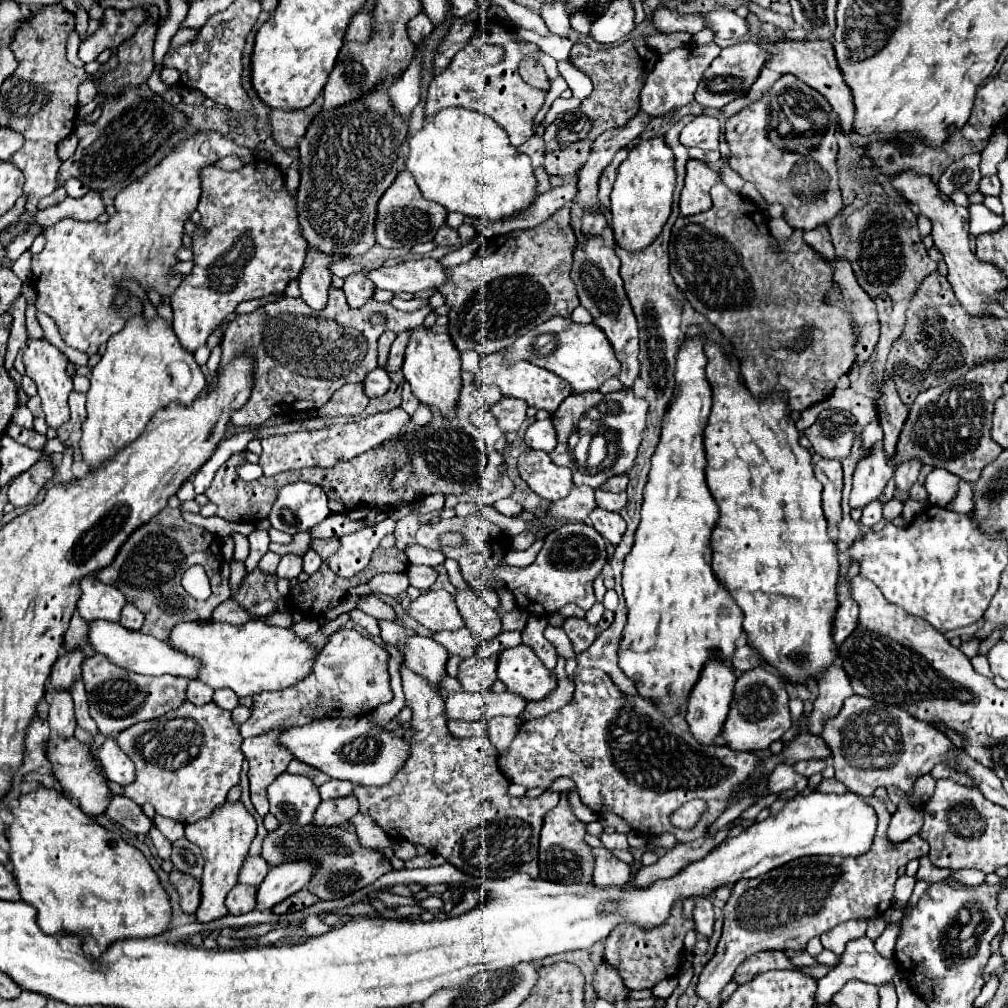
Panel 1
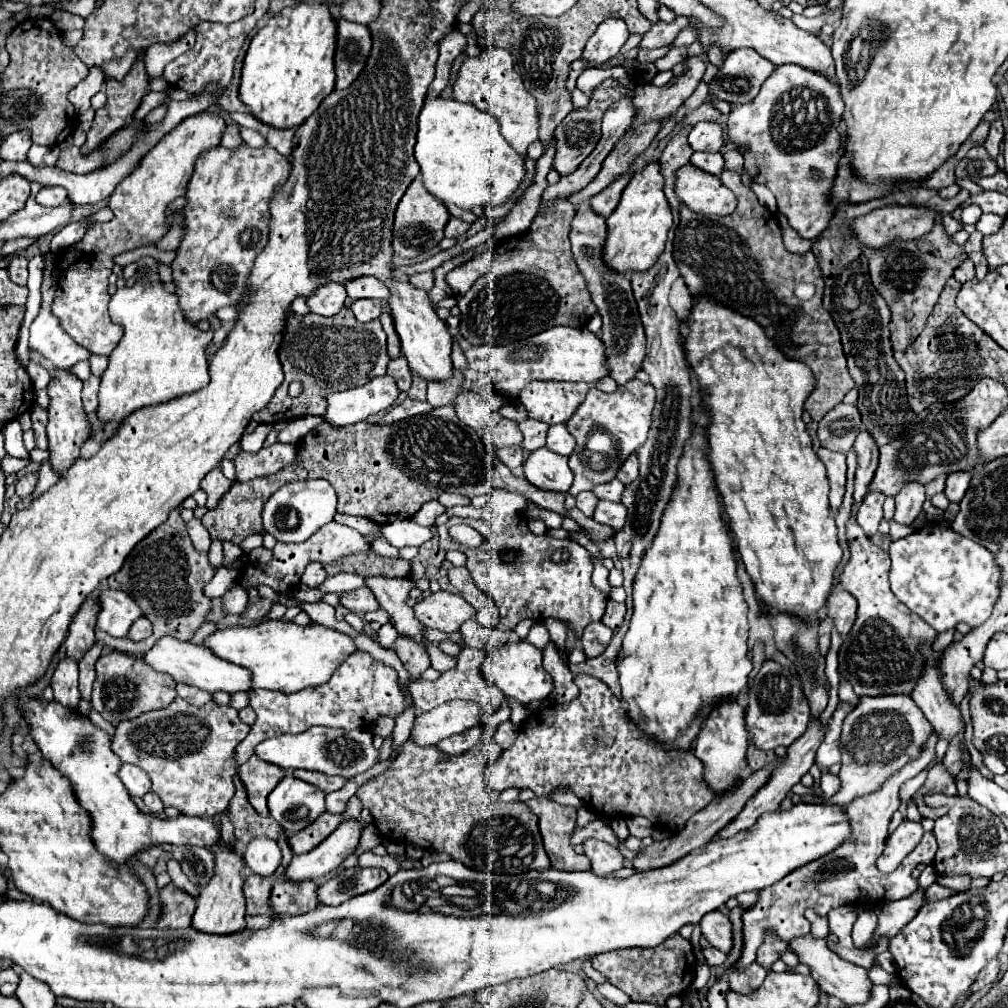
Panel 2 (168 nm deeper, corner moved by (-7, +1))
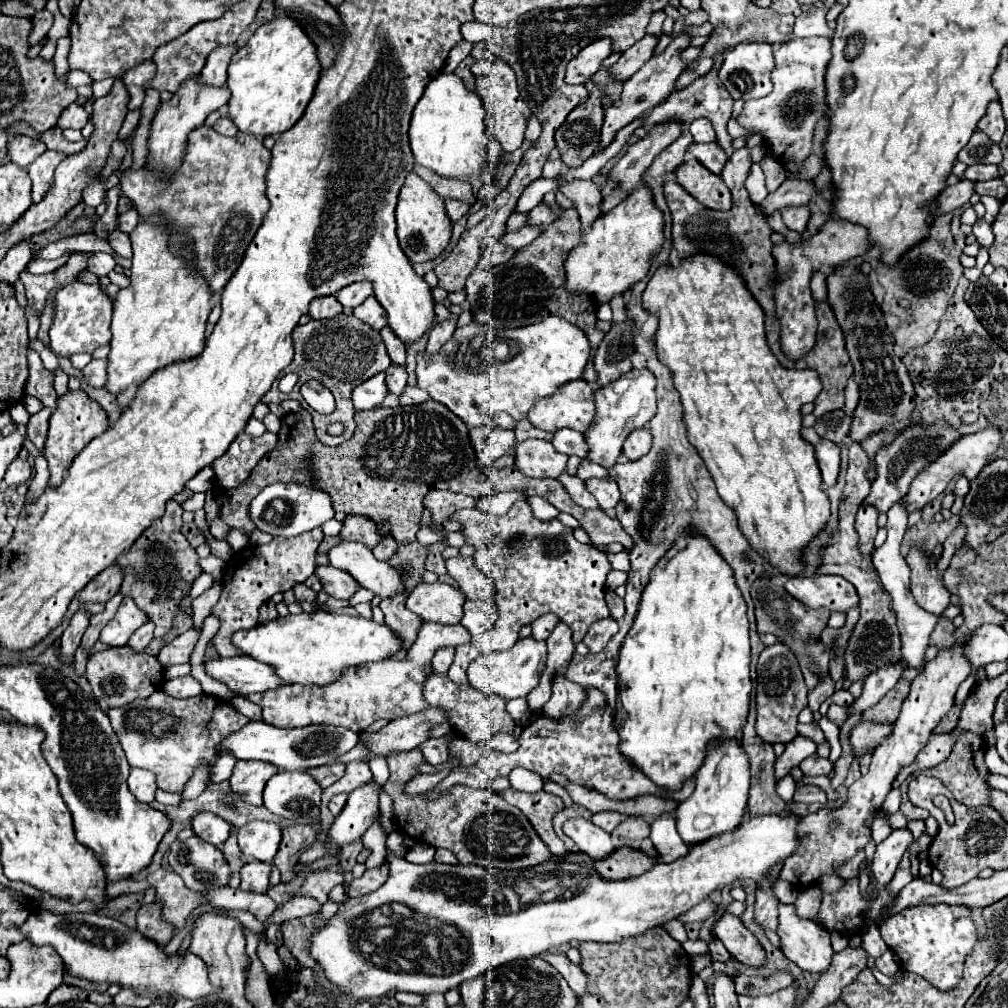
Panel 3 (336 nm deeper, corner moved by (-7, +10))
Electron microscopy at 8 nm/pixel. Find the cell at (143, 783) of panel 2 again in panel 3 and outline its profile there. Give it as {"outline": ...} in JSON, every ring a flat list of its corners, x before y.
{"outline":[[132,768,130,770,130,776,128,776,128,786,130,786,130,792,144,804,152,804,154,802,154,794,156,794,156,780,154,780,154,774,148,772,148,770,138,770,138,768]]}

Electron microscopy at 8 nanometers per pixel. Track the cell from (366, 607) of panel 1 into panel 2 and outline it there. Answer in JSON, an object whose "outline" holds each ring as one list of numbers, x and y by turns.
{"outline":[[368,587,350,591,350,593,342,593,340,603,342,603,344,607,348,607,350,611,354,611,354,613,366,613,366,611,376,611,376,609,380,609,378,601,374,599,374,593,372,593]]}

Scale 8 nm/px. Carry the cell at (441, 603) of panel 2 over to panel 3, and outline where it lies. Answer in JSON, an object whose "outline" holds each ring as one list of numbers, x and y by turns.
{"outline":[[422,582,406,600,406,608,418,614,422,620,434,620,440,624,458,624,464,614,462,604,462,592,444,582]]}

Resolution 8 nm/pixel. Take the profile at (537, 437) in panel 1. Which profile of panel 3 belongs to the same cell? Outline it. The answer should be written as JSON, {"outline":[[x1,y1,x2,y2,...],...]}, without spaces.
{"outline":[[568,428,558,430,558,432,554,434,552,444,554,444,554,448,556,448,558,452,568,454,568,456,576,454,576,456,582,458,582,460,586,460,586,458,588,458,588,452,590,452,590,448,588,448,584,436,578,434,578,432,574,432,574,430,568,430]]}

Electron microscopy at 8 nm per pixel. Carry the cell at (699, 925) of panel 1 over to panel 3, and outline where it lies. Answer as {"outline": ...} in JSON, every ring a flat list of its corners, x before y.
{"outline":[[724,914,714,926,714,936,730,950,730,954,738,962,754,968,760,968,764,964,766,960,764,948,758,944,754,934,742,924,740,918]]}

